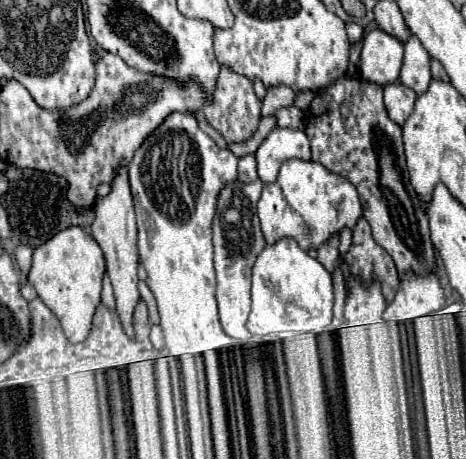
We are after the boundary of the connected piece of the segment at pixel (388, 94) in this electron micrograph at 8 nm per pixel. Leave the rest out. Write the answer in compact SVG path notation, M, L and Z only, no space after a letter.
M390 83L384 87L384 105L388 109L388 115L394 123L404 125L406 117L412 113L416 101L416 93L400 83Z

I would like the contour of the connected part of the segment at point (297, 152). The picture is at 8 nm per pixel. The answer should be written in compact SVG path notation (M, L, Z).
M274 127L264 143L256 151L258 175L262 183L272 183L278 171L288 159L310 159L310 141L300 129L280 129Z

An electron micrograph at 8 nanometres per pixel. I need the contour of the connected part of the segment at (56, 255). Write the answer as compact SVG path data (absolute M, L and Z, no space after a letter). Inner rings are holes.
M68 227L34 251L28 283L38 291L44 305L58 317L70 343L82 343L92 325L92 315L100 305L102 277L106 271L100 245L82 227Z

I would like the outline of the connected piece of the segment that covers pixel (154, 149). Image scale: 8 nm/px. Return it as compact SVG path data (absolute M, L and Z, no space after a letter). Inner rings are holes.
M170 113L134 153L128 165L128 179L138 221L138 255L148 273L148 287L156 297L166 351L172 357L184 353L198 355L210 349L230 349L236 345L220 327L216 307L216 277L212 265L212 219L220 191L238 179L238 157L230 149L220 149L200 127L192 113Z

